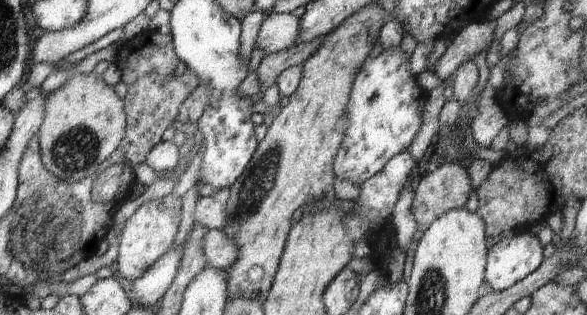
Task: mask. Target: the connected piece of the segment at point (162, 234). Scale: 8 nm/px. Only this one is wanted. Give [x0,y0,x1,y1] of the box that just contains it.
[113,193,182,281]

